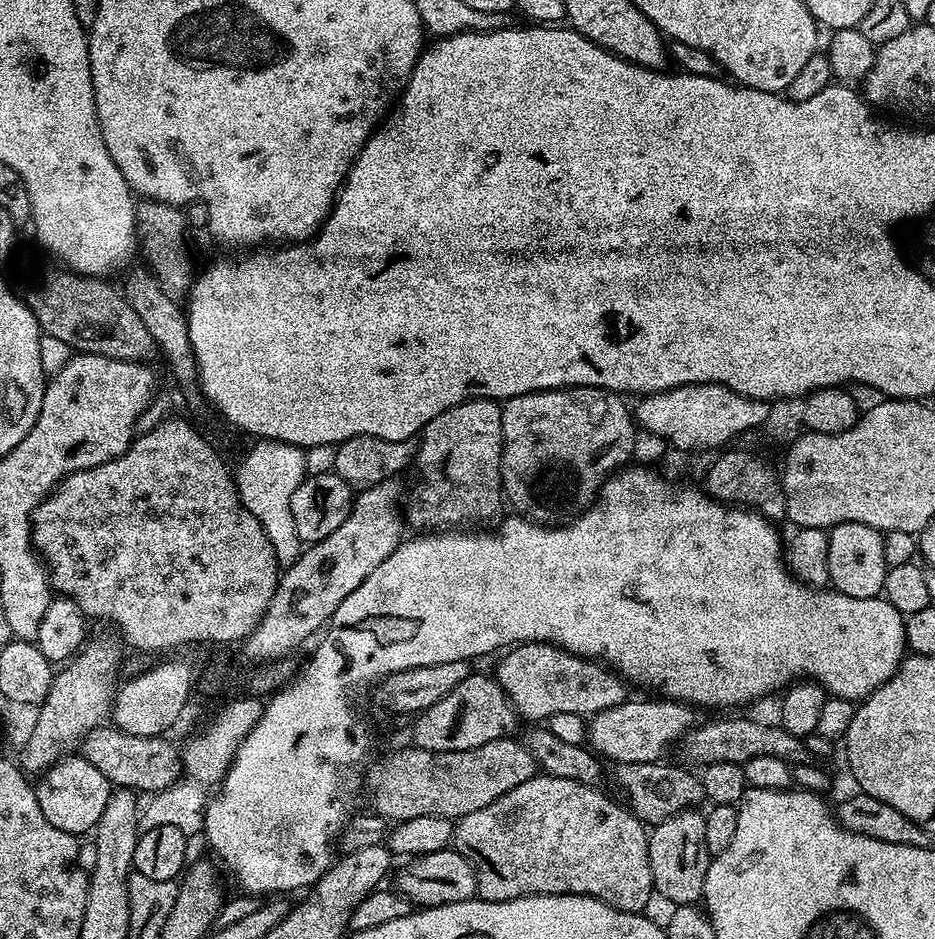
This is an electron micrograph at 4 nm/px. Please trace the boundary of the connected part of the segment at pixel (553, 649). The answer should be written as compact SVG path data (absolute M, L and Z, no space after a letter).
M517 644L509 647L500 658L494 679L500 683L517 713L523 719L525 716L528 720L536 720L532 722L547 722L554 714L578 714L591 718L626 699L626 684L619 672L601 661L576 656L557 644Z

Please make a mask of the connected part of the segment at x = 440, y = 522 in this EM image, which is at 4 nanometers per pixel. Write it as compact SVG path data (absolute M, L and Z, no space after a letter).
M474 398L473 400L464 400L458 406L454 406L450 410L446 410L442 414L438 414L438 418L434 418L424 427L424 431L418 440L416 450L415 467L420 467L420 481L416 484L416 501L412 504L412 520L417 524L420 530L448 530L453 526L480 526L483 520L495 521L501 515L500 500L502 504L502 485L500 482L500 463L502 462L502 446L504 439L502 438L502 407L495 400L487 400L486 398Z

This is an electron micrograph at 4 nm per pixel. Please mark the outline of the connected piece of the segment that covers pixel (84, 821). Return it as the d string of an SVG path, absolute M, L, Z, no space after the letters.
M68 754L57 760L35 781L34 787L38 806L42 806L42 814L46 814L46 822L58 830L73 834L91 833L95 829L98 818L102 818L102 810L106 810L106 802L114 791L102 770L98 770L98 766L90 766L90 762L86 762L79 754Z

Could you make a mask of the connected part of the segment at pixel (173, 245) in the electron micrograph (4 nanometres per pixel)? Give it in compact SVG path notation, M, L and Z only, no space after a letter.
M141 199L136 205L136 223L138 225L138 248L148 259L147 267L154 270L154 275L160 289L170 297L170 299L180 302L188 295L192 289L194 271L192 272L192 256L188 253L188 220L184 217L185 209L175 204L163 204L157 200Z

